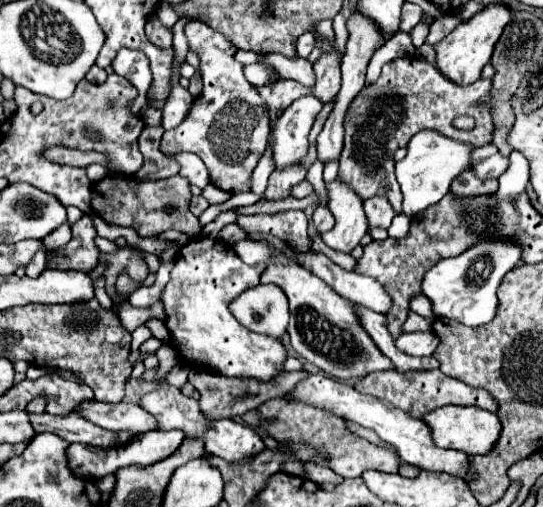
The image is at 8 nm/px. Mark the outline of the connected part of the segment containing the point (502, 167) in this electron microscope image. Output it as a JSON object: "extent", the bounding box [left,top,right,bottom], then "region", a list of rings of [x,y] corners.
{"extent":[479,154,509,178],"region":[[[495,154],[483,162],[479,162],[479,172],[485,176],[485,178],[499,178],[509,166],[509,158],[503,156],[503,154]]]}

